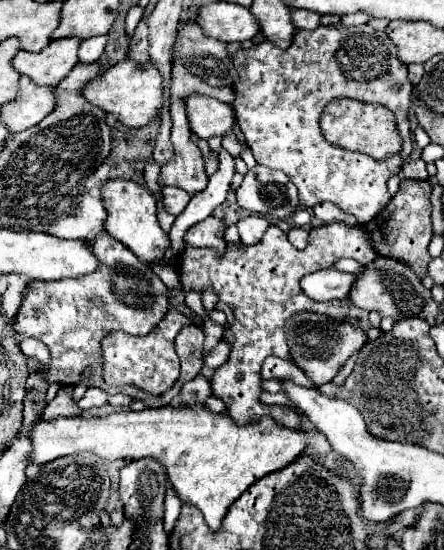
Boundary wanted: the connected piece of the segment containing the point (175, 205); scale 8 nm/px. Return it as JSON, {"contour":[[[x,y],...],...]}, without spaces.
{"contour":[[[162,188],[162,197],[166,210],[174,216],[178,216],[186,208],[186,204],[190,202],[190,198],[192,198],[182,188]]]}

